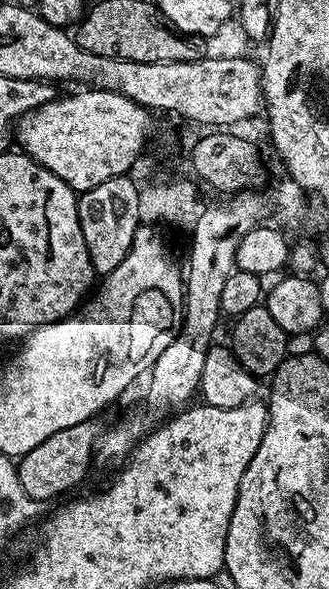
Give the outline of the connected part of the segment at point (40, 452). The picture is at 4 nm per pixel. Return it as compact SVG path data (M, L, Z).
M92 418L77 426L69 426L69 430L57 430L57 434L45 438L41 446L33 446L29 454L18 457L19 481L31 500L42 502L54 496L63 496L86 478L87 471L96 459L96 444L101 435L99 422Z

